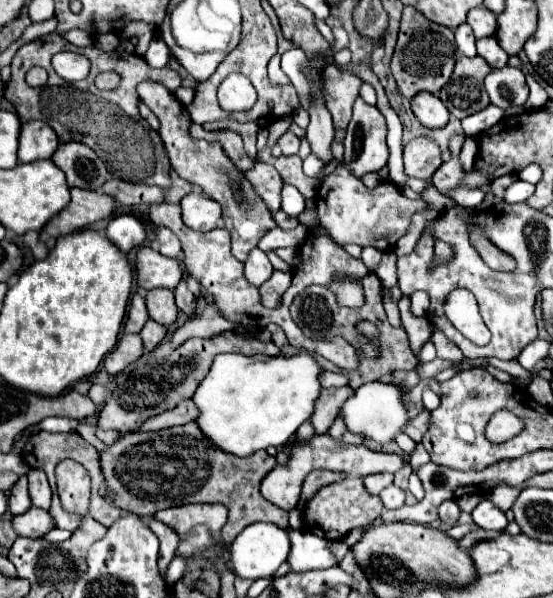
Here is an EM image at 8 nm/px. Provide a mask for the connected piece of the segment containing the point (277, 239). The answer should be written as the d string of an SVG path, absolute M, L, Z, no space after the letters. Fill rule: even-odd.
M297 225L295 229L291 231L283 231L279 227L267 231L261 241L259 241L259 249L261 251L271 251L271 249L279 249L279 247L295 247L295 245L301 245L303 239L307 239L307 227L303 225Z

